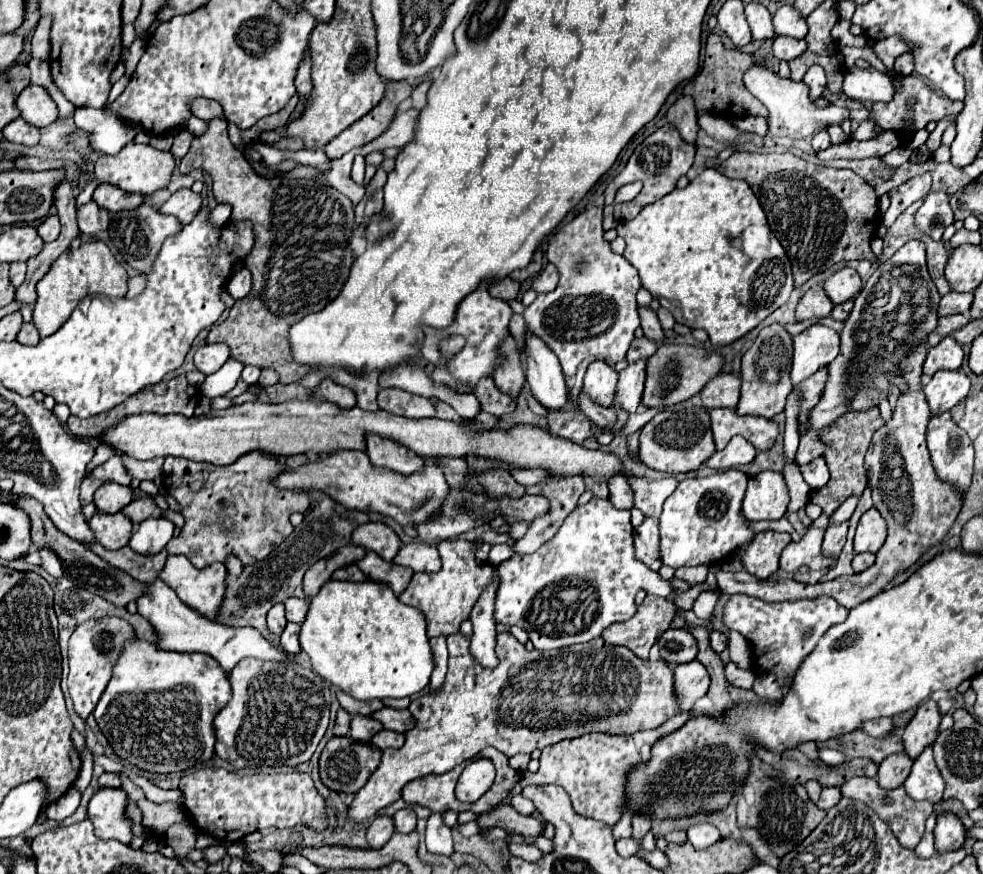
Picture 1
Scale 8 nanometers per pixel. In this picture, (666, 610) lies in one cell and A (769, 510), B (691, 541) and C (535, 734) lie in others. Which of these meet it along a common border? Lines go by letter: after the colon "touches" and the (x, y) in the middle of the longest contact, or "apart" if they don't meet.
A: apart
B: apart
C: touches (626, 648)

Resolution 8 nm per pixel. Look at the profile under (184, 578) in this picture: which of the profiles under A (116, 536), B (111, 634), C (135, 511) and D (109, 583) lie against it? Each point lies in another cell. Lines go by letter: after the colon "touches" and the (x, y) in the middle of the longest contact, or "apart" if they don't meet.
A: apart
B: apart
C: apart
D: apart

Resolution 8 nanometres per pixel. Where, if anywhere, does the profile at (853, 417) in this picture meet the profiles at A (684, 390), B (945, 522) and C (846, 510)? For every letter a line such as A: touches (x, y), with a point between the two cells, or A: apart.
A: apart
B: touches (866, 453)
C: touches (843, 502)

